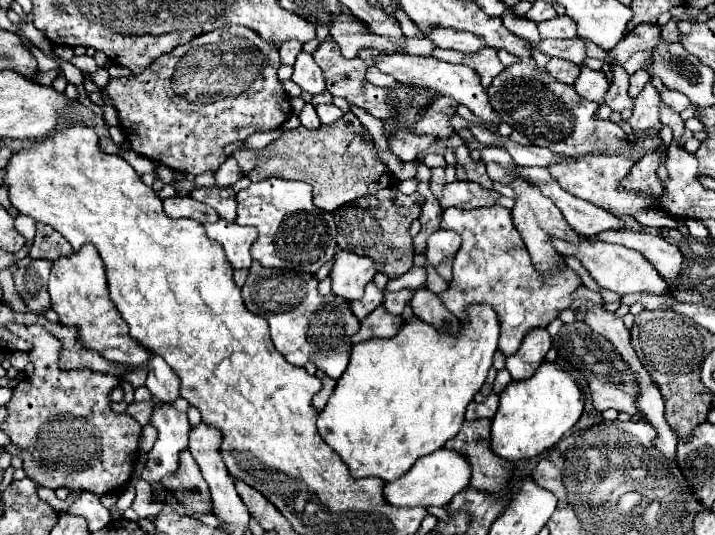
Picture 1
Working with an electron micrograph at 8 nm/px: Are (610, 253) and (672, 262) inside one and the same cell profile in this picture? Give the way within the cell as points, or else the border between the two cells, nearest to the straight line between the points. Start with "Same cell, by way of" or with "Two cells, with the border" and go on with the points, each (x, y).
Two cells, with the border (595, 241), (601, 240), (637, 250), (637, 253), (642, 253), (652, 263), (658, 274), (663, 276), (666, 281)

